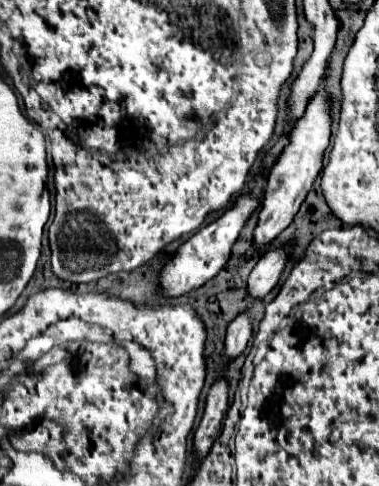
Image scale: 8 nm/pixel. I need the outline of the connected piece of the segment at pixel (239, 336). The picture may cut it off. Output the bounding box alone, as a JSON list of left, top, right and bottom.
[225,310,251,360]

